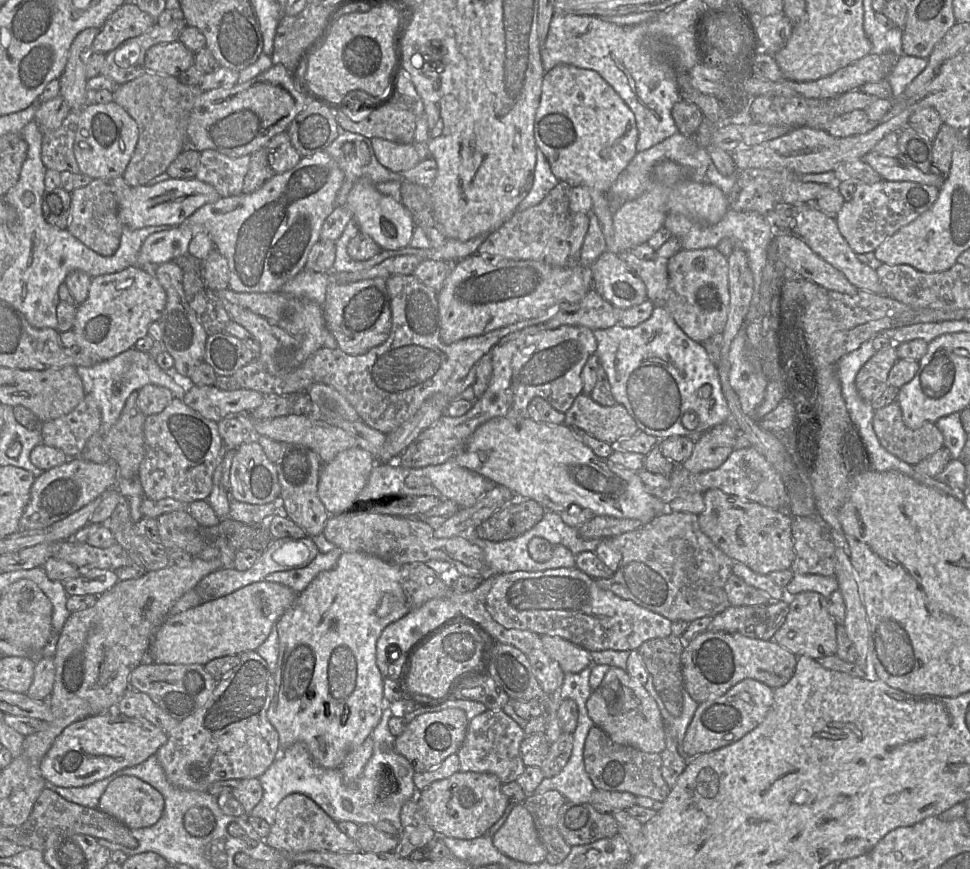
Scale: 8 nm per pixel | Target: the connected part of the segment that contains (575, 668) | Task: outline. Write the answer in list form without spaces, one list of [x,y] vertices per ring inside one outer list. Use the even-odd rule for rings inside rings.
[[[541,635],[548,655],[567,673],[578,673],[592,663],[591,652],[561,637]]]

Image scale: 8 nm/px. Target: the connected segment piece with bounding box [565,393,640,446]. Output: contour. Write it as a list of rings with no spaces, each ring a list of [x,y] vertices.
[[[583,393],[575,398],[565,417],[565,424],[572,430],[582,430],[612,446],[640,431],[623,405],[602,406]]]

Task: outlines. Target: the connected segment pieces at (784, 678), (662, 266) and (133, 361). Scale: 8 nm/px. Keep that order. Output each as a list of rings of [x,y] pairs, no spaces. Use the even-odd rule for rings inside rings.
[[[706,630],[686,643],[682,652],[684,688],[699,704],[724,695],[746,678],[758,680],[776,689],[792,678],[797,658],[773,640],[751,639],[738,632]]]
[[[632,252],[621,255],[625,262],[640,276],[646,286],[647,300],[654,305],[663,305],[668,287],[668,261],[666,258],[643,260]]]
[[[134,347],[122,352],[121,354],[119,354],[118,356],[112,359],[97,362],[92,367],[78,366],[77,373],[79,374],[80,378],[83,381],[85,393],[92,395],[96,403],[101,409],[101,414],[102,414],[101,429],[104,432],[104,436],[106,432],[118,421],[122,413],[122,410],[125,406],[125,403],[132,392],[139,391],[143,386],[147,384],[155,384],[158,386],[163,386],[168,388],[174,395],[174,398],[183,400],[183,397],[186,393],[187,386],[188,386],[186,380],[183,379],[183,382],[181,382],[173,374],[173,372],[167,372],[163,370],[158,365],[155,358],[153,358],[149,354],[149,352],[141,352],[135,349]]]

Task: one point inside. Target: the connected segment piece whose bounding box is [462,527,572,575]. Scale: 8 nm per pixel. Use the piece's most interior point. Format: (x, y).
(507, 556)

